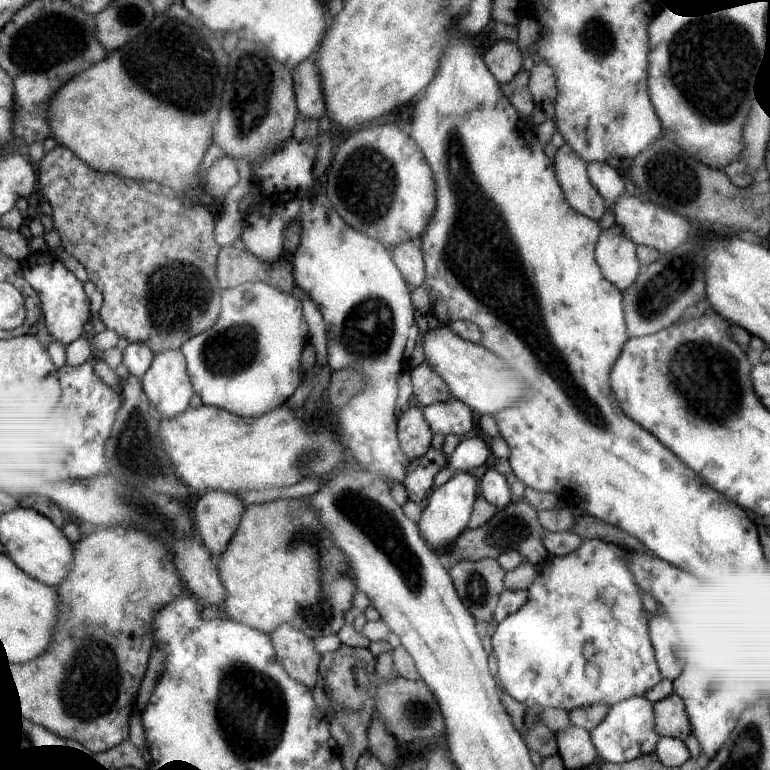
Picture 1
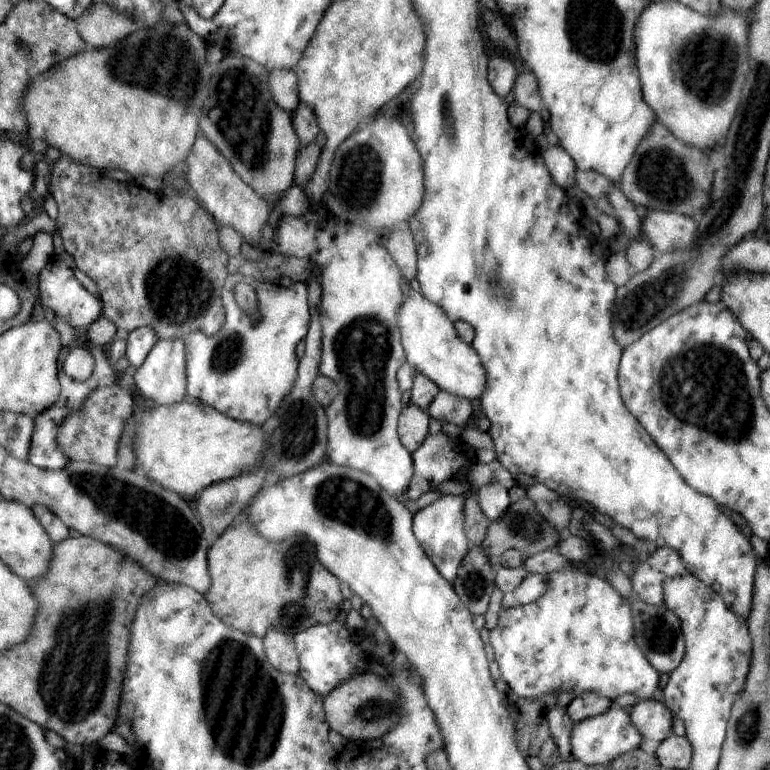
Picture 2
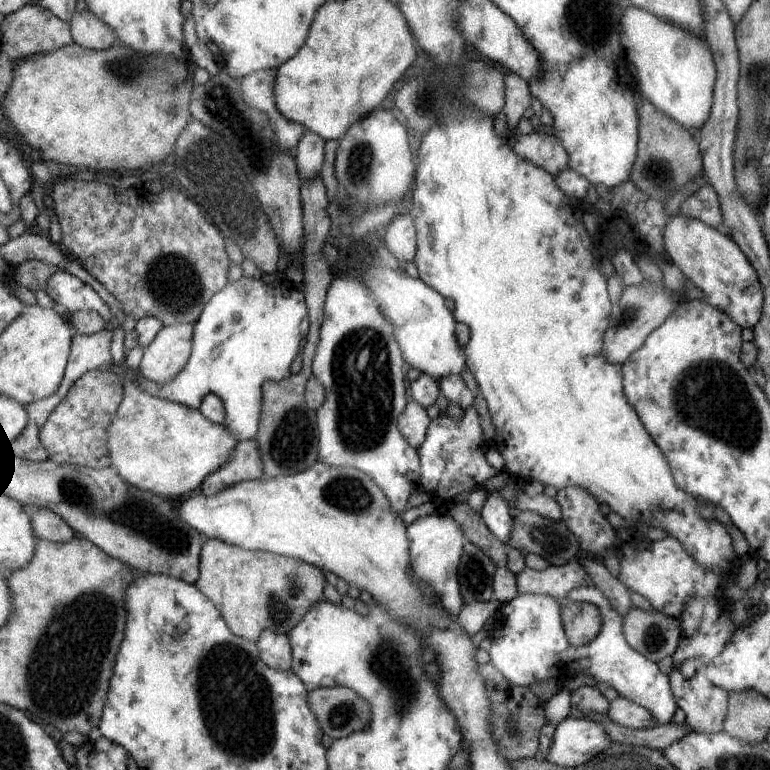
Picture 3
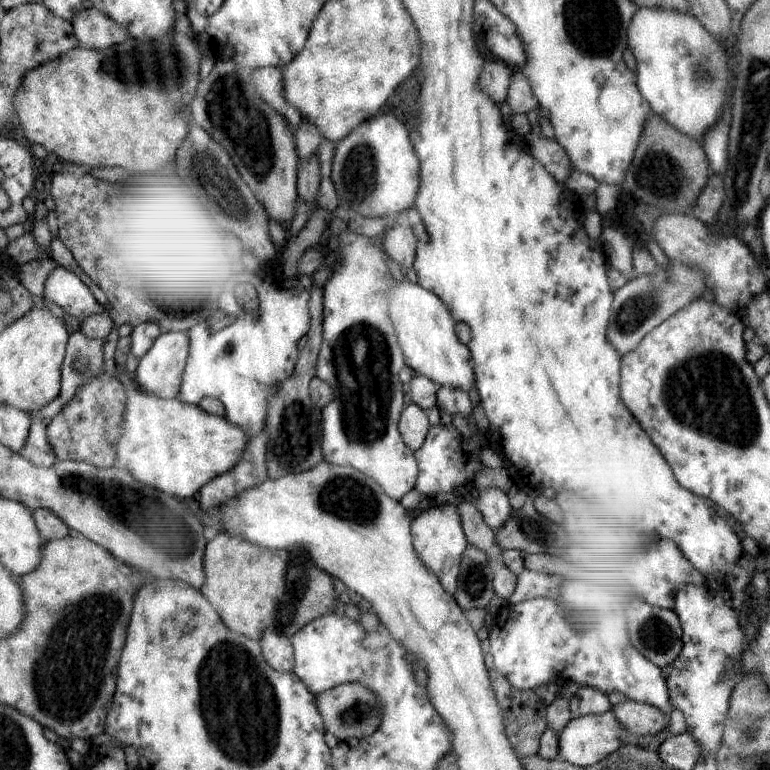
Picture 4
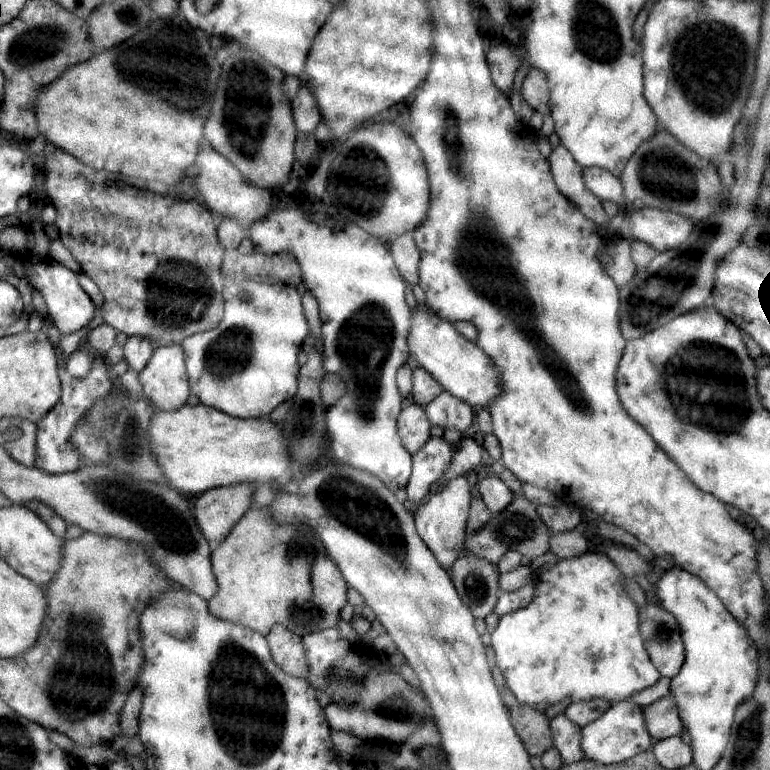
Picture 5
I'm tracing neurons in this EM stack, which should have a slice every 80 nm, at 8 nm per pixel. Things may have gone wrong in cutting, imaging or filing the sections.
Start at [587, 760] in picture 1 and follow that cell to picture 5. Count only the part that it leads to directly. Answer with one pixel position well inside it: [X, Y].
[566, 736]

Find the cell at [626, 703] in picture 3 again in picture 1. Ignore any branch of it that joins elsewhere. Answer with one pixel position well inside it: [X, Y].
[672, 720]

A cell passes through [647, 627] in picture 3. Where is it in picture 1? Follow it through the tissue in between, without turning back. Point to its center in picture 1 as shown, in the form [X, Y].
[669, 650]

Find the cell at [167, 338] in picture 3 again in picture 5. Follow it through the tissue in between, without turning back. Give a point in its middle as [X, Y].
[166, 380]

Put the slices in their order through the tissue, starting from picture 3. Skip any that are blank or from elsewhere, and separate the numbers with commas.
3, 4, 2, 5, 1

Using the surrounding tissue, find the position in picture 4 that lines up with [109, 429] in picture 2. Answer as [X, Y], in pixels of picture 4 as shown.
[109, 429]

